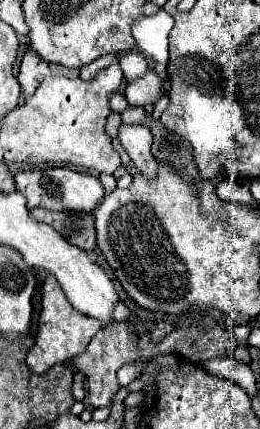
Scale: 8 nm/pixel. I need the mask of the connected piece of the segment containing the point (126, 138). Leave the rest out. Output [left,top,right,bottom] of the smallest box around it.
[118,125,158,178]

